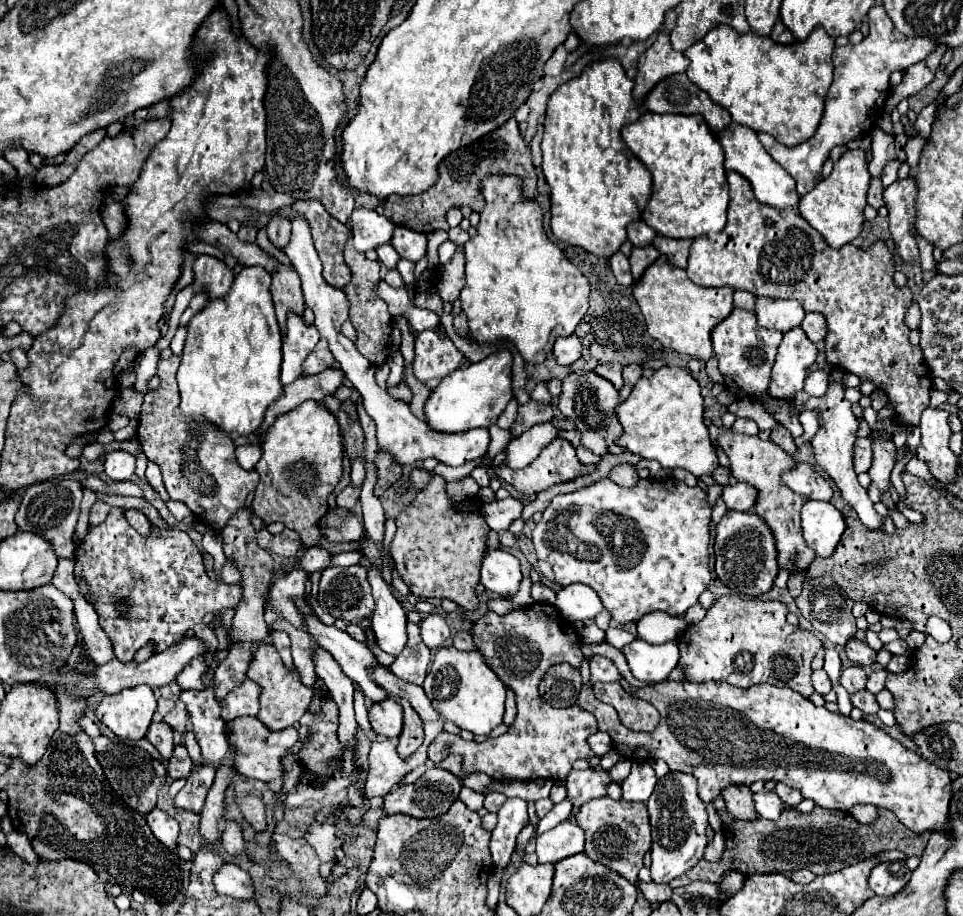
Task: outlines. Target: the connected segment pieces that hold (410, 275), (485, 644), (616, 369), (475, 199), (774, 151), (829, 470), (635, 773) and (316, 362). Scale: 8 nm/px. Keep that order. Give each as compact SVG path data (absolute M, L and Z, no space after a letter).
M400 258L398 264L396 264L396 270L400 272L400 276L402 276L402 280L404 280L406 286L414 286L414 282L416 282L414 280L414 262Z
M536 602L504 616L488 612L472 624L470 634L476 650L486 658L486 664L516 694L516 720L502 736L488 738L482 744L476 744L474 740L462 740L458 734L442 732L428 746L428 758L436 764L446 758L448 752L462 754L462 768L466 774L484 772L496 782L538 778L564 782L572 770L572 762L580 758L590 760L594 756L586 740L598 730L596 720L590 712L578 708L577 704L565 709L548 706L538 696L538 682L550 666L560 662L568 662L580 669L585 656L574 626L568 620L562 620L552 604Z
M600 364L594 368L594 372L604 376L606 380L610 380L618 390L622 388L622 366L620 364Z
M510 118L506 124L496 128L494 132L482 136L482 140L476 140L474 144L468 144L466 148L458 148L458 152L452 152L438 164L438 180L434 186L430 186L426 192L416 196L388 196L384 202L380 202L374 210L392 220L396 226L406 226L422 234L430 234L434 230L448 230L446 212L456 206L470 206L472 210L480 212L484 208L482 194L478 190L480 180L484 180L490 174L514 174L520 176L524 182L524 194L526 198L534 198L536 192L536 170L532 164L530 148L526 146L524 138L520 136L518 122Z
M882 6L870 8L868 24L870 24L870 34L858 46L848 44L834 48L834 82L828 90L824 114L814 136L794 148L788 148L782 146L780 142L774 142L774 138L766 132L758 134L758 140L762 142L766 152L796 180L798 184L796 190L800 196L816 186L814 180L820 174L822 164L826 162L834 146L846 144L858 138L860 134L870 132L874 122L880 118L884 102L890 94L890 74L894 70L904 72L908 66L922 62L936 48L936 44L928 38L918 38L918 36L908 38L900 34Z
M832 368L830 370L830 386L828 386L828 392L822 396L822 398L812 398L808 396L806 392L798 392L796 398L794 398L794 406L798 410L814 410L818 414L818 432L812 436L810 444L812 444L812 450L814 450L814 456L816 456L816 464L820 464L820 468L836 482L836 486L840 488L842 492L842 498L850 504L850 508L856 510L860 522L868 528L880 528L884 518L876 514L874 510L874 504L872 500L868 498L868 490L860 486L858 482L858 476L854 472L854 466L852 466L852 450L854 450L854 442L856 442L856 430L858 430L858 420L854 418L852 410L850 410L850 402L844 400L844 390L846 390L846 384L844 384L844 372L840 368Z
M642 760L632 764L630 776L622 782L622 798L632 802L646 802L656 786L656 774L652 766Z
M322 338L318 342L318 346L314 348L314 352L306 358L306 362L302 364L302 376L310 376L310 374L318 374L326 368L330 368L334 362L334 356L328 348L328 342Z

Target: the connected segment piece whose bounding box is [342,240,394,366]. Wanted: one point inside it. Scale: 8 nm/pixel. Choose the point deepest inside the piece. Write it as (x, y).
(369, 313)

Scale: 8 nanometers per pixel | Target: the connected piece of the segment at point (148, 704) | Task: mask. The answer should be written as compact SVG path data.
M150 686L124 688L112 696L104 696L96 704L96 718L116 736L128 740L144 738L152 714L156 712L156 696Z

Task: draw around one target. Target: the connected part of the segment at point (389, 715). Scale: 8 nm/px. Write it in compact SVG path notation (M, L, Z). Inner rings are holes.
M394 698L372 704L368 708L368 718L374 732L382 738L394 740L402 732L402 706Z

